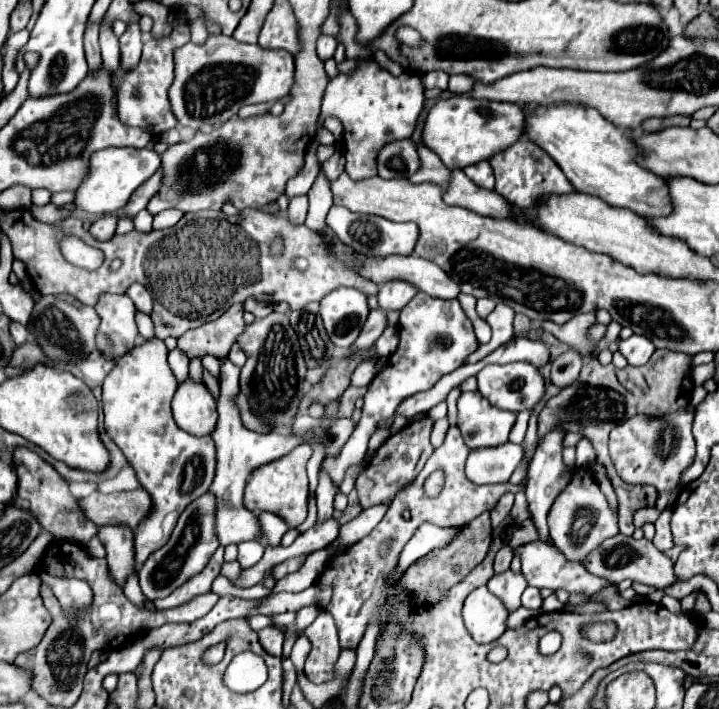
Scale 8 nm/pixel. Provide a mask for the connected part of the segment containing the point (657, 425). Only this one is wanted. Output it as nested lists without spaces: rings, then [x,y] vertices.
[[[688,405],[684,411],[670,411],[662,417],[648,417],[644,413],[630,417],[610,431],[610,457],[618,475],[626,483],[652,485],[658,491],[674,491],[680,487],[680,473],[694,459],[694,437],[692,437],[694,407]]]

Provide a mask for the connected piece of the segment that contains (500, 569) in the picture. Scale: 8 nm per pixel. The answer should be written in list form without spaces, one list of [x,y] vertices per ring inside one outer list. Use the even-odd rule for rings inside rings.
[[[504,545],[504,547],[496,553],[496,557],[494,557],[495,573],[504,573],[506,569],[509,569],[513,556],[513,549],[510,549],[510,545]]]

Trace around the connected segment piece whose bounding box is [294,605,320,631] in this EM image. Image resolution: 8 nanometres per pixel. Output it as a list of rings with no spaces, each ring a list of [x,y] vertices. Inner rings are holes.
[[[310,605],[310,607],[304,607],[304,609],[300,609],[298,613],[296,613],[296,627],[300,629],[300,631],[304,631],[314,619],[316,619],[316,615],[320,613],[320,609],[316,607],[316,605]]]

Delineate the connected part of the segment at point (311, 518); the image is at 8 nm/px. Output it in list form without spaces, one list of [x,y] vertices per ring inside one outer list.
[[[312,483],[309,484],[309,489],[311,490],[309,501],[308,501],[308,515],[305,521],[297,527],[297,530],[300,533],[303,533],[314,526],[317,520],[317,505],[316,499],[314,496],[314,491],[316,489],[312,489]]]

